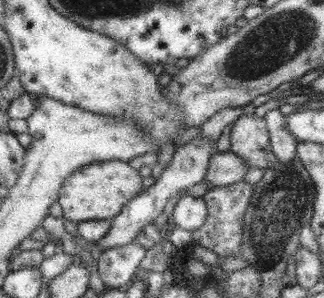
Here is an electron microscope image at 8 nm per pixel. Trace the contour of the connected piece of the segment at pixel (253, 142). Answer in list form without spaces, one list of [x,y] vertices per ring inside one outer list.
[[[240,115],[231,124],[230,148],[248,167],[279,169],[280,163],[271,152],[269,131],[262,118]]]

